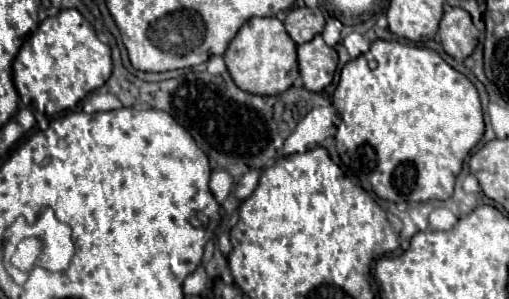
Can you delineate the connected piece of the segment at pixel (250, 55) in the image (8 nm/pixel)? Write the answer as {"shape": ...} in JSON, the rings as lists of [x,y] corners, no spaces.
{"shape":[[[249,18],[231,40],[223,58],[233,82],[241,90],[259,96],[277,96],[285,92],[299,76],[295,50],[297,44],[289,40],[285,26],[277,18]]]}

